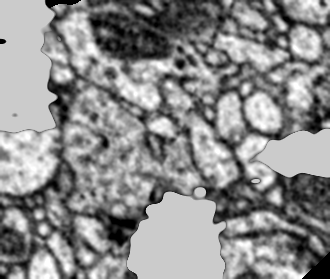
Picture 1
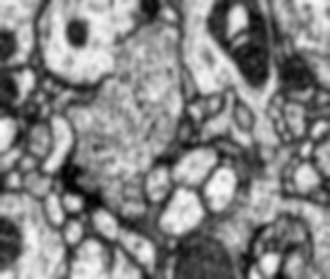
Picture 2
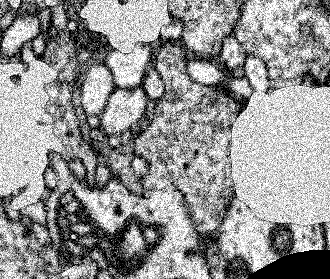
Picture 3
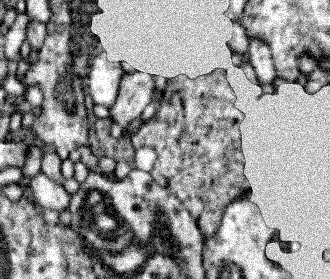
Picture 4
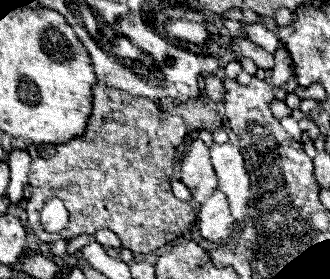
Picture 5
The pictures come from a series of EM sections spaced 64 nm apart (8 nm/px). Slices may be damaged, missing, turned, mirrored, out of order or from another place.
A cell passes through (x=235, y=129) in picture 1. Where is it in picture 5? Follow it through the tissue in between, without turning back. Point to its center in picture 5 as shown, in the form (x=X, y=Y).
(x=198, y=175)

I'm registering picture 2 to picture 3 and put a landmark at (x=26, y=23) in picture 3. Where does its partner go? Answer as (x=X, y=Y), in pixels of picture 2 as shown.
(x=270, y=266)

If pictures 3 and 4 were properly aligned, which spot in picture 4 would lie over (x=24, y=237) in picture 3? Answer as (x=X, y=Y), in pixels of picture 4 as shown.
(x=50, y=230)

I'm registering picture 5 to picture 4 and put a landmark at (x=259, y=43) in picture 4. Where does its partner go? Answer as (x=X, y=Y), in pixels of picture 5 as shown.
(x=117, y=273)

